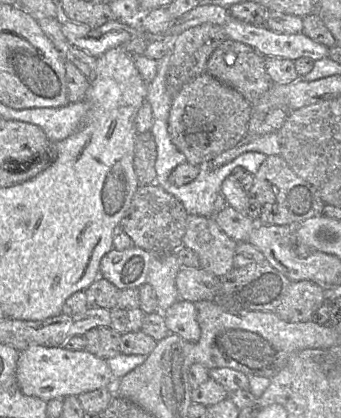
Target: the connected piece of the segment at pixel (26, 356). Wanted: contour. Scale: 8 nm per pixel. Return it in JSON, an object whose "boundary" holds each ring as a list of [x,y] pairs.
{"boundary":[[[33,345],[19,353],[16,380],[24,395],[34,396],[47,402],[108,387],[114,378],[107,361],[94,356],[85,349],[74,351],[61,346]]]}

